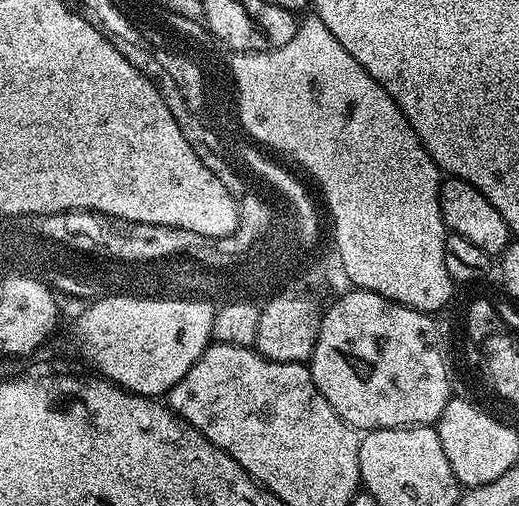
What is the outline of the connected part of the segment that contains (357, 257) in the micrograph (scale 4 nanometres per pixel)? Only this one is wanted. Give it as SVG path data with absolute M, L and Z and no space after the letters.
M315 16L302 17L300 19L295 36L291 36L288 44L283 44L274 50L258 50L256 52L237 52L232 55L231 65L233 81L235 83L236 113L239 115L240 125L244 133L248 135L254 143L262 147L270 146L273 150L282 150L285 154L290 154L315 181L321 185L321 194L325 197L325 202L329 205L327 214L330 219L337 223L338 242L345 259L345 266L349 269L349 274L360 282L361 289L370 290L379 296L383 296L392 302L403 304L407 308L422 310L423 313L432 315L433 310L441 310L453 298L455 283L453 277L447 272L447 260L445 259L445 221L439 208L439 192L443 181L443 171L434 164L431 156L423 148L419 136L415 136L415 128L403 116L403 112L397 107L397 102L385 91L383 87L331 36L331 28L323 24Z

